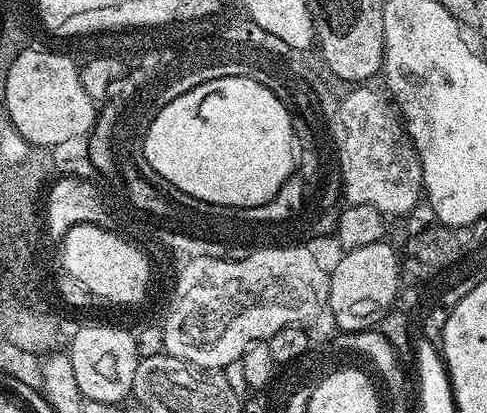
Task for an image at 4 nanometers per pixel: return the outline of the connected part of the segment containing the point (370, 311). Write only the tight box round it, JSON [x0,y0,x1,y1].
[326,240,397,333]

